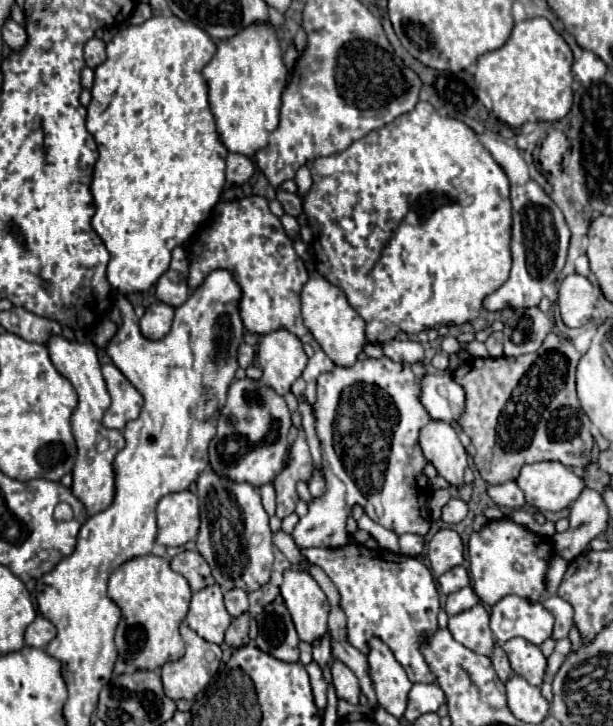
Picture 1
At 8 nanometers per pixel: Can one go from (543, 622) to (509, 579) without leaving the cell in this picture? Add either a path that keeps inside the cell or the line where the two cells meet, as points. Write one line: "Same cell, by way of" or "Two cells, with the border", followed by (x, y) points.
Two cells, with the border (490, 609), (496, 603), (499, 603), (500, 599), (504, 599), (508, 595), (517, 595), (525, 599), (525, 602), (542, 602)

